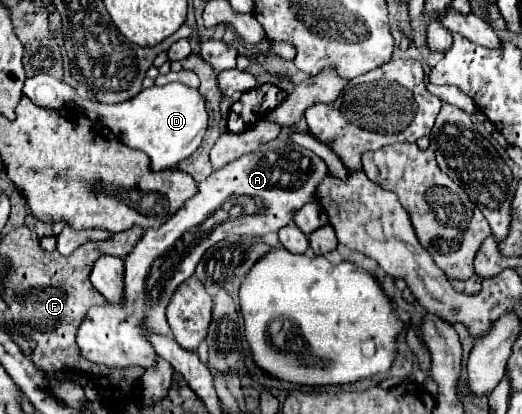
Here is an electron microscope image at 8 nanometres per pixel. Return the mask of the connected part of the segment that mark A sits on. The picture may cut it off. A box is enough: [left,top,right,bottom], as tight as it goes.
[76,138,328,368]

